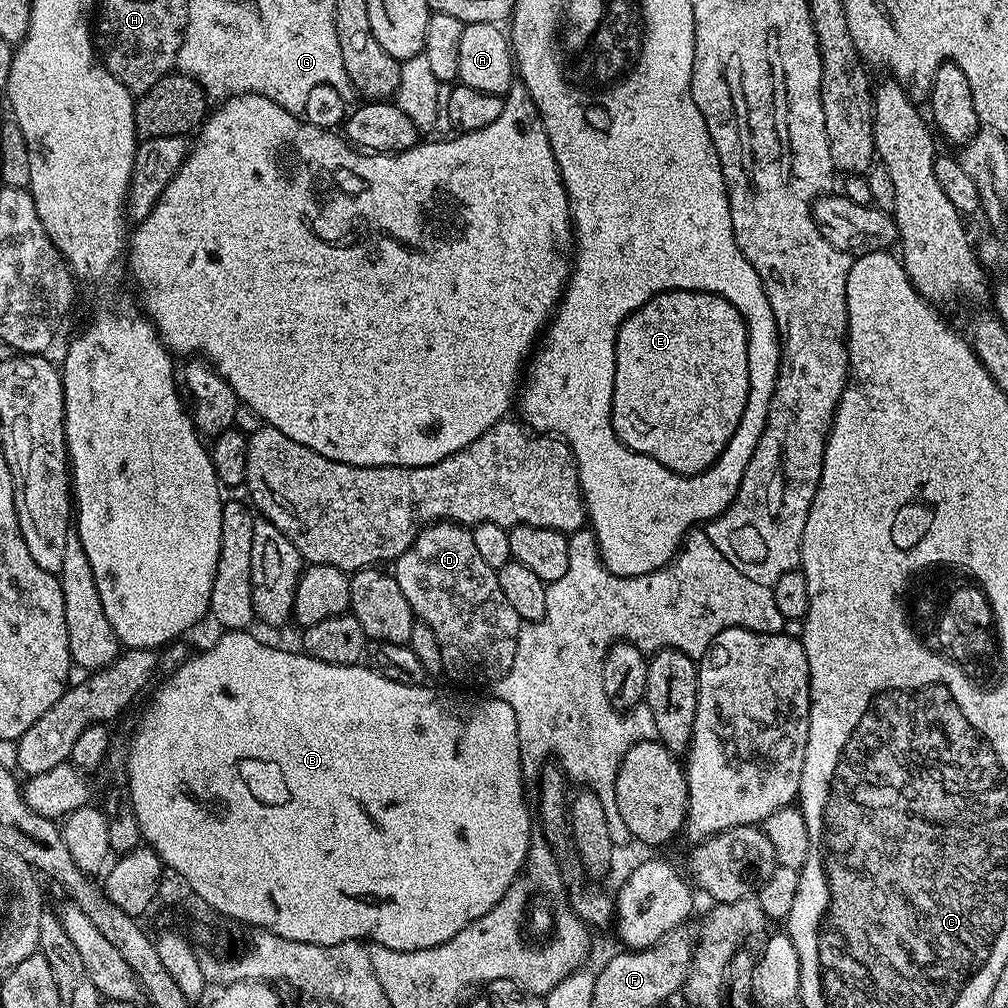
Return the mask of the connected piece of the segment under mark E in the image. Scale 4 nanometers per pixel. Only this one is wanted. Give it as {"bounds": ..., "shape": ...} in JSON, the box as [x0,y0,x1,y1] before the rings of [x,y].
{"bounds":[612,292,749,476],"shape":[[[662,292],[620,324],[614,350],[612,428],[632,452],[654,458],[679,476],[697,476],[734,438],[749,390],[748,331],[742,314],[726,298],[709,292]]]}

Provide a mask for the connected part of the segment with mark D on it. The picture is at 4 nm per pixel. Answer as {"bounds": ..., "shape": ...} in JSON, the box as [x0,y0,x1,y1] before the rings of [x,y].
{"bounds":[394,522,521,686],"shape":[[[437,522],[423,528],[416,541],[394,561],[394,575],[398,586],[402,586],[402,594],[406,594],[406,602],[410,602],[413,617],[434,630],[434,638],[438,638],[438,646],[442,646],[445,677],[460,684],[492,686],[507,674],[510,666],[514,666],[521,618],[514,614],[514,606],[506,602],[506,594],[502,594],[502,586],[498,586],[496,569],[486,566],[465,525]]]}

